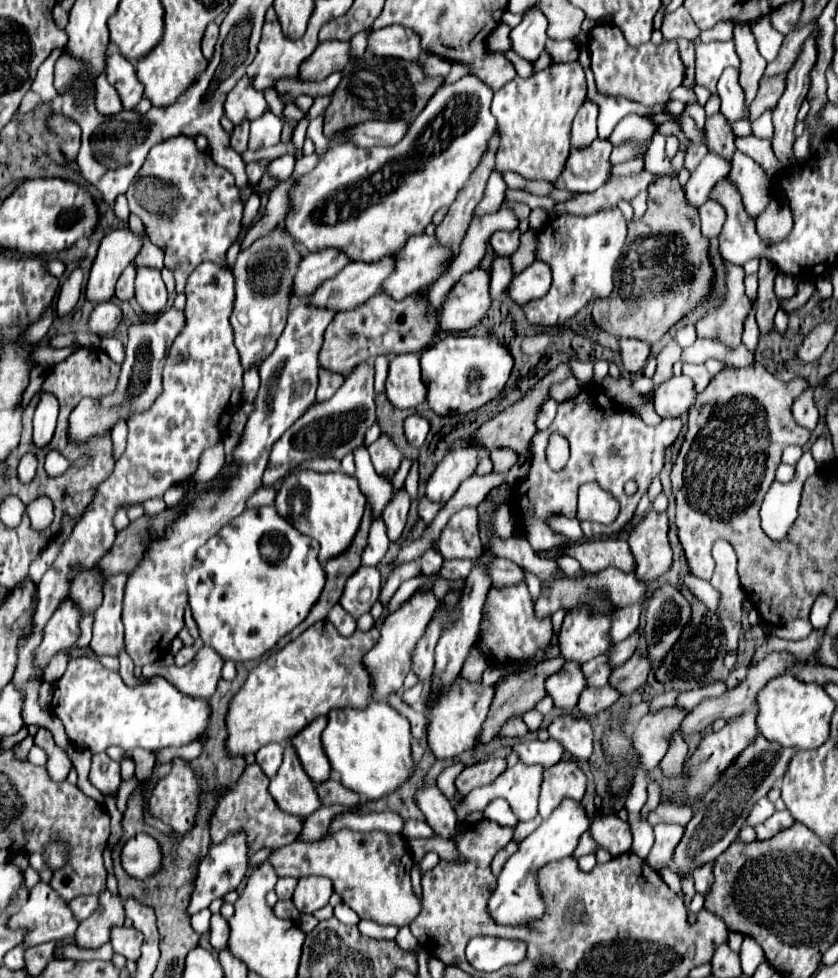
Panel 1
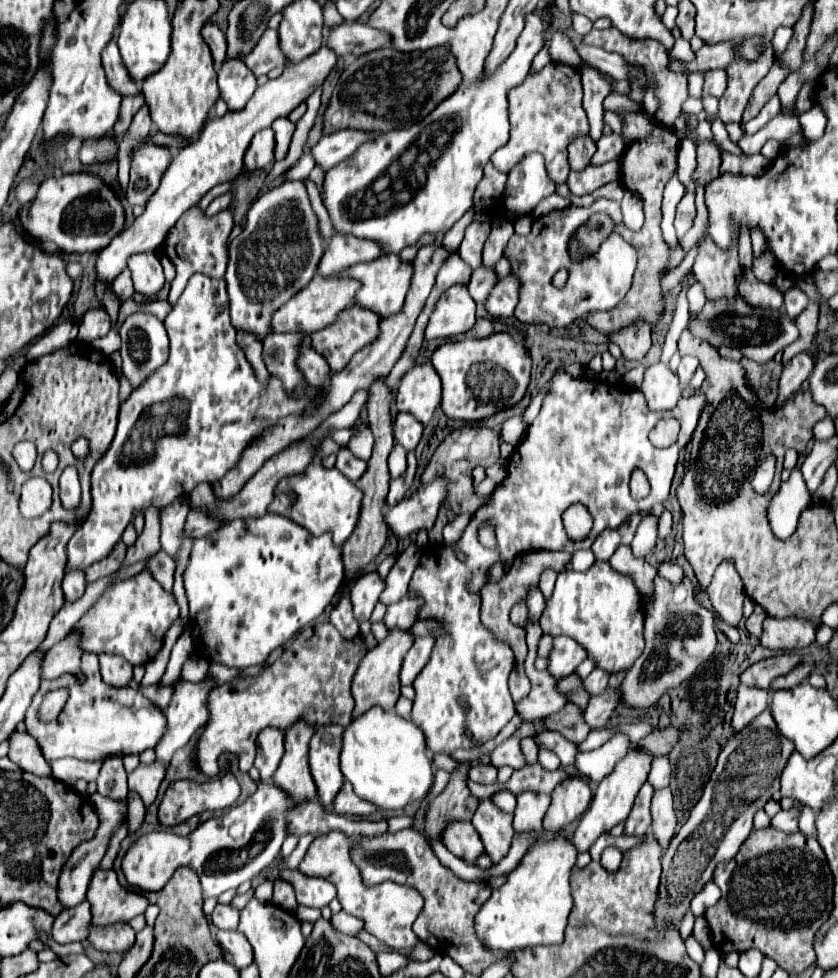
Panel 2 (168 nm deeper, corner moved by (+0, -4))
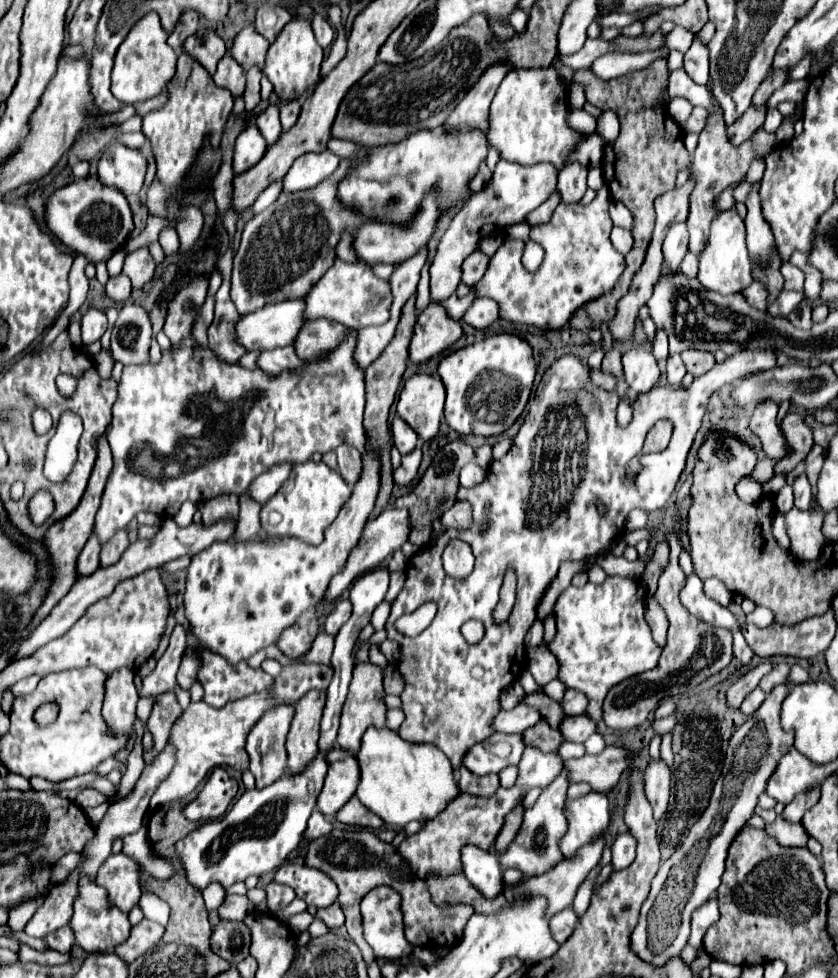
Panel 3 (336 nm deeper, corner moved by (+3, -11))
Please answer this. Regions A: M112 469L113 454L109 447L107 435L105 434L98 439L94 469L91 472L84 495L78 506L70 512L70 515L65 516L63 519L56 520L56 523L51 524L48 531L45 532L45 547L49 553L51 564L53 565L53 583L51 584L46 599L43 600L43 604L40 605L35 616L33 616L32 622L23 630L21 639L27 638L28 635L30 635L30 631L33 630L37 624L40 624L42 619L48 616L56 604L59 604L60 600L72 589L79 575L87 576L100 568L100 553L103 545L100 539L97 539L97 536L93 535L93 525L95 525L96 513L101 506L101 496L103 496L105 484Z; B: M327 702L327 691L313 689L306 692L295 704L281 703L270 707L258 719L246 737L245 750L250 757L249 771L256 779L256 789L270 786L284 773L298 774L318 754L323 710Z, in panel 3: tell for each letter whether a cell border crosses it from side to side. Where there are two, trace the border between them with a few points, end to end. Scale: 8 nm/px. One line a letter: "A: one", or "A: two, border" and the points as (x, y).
A: two, border (92, 534), (86, 540), (76, 558), (76, 571), (79, 574)
B: two, border (295, 704), (294, 715), (284, 742), (286, 771)

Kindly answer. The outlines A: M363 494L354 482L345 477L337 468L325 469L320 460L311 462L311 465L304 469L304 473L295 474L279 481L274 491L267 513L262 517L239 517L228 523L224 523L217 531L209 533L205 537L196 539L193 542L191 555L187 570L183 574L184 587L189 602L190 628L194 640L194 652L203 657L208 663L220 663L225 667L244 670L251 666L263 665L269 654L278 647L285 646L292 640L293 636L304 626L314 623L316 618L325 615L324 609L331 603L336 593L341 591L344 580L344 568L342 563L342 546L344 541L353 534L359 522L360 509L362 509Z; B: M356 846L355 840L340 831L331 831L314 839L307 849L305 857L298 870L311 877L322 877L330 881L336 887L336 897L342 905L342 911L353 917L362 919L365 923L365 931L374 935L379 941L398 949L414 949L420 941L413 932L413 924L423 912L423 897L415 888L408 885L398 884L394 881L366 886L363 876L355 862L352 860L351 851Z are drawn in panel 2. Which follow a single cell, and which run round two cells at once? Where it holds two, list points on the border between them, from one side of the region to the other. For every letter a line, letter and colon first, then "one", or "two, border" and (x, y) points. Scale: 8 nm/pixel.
A: two, border (267, 512), (286, 516), (313, 535), (328, 533), (332, 542), (341, 548)
B: one

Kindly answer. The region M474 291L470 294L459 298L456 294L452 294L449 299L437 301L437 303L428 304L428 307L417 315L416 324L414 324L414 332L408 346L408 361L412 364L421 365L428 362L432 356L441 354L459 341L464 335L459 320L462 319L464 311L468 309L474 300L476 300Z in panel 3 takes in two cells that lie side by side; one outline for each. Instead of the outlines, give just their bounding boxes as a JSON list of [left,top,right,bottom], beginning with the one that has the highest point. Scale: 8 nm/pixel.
[[437,291,477,322],[408,303,464,366]]

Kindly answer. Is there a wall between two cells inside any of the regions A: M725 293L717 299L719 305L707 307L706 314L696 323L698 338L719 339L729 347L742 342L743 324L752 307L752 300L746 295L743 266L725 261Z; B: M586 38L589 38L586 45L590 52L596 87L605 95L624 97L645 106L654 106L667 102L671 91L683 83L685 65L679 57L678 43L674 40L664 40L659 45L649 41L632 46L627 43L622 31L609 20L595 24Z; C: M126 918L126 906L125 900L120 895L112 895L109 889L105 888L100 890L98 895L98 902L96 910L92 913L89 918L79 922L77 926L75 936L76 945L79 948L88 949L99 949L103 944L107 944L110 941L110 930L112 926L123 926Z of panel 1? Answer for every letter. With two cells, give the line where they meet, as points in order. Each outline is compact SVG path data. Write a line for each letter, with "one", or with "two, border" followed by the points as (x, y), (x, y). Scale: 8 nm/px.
A: one
B: one
C: one

